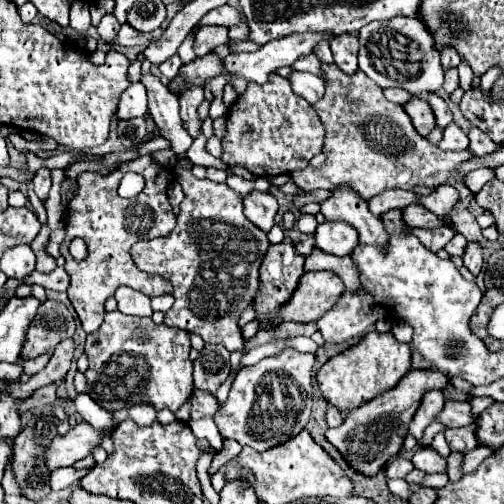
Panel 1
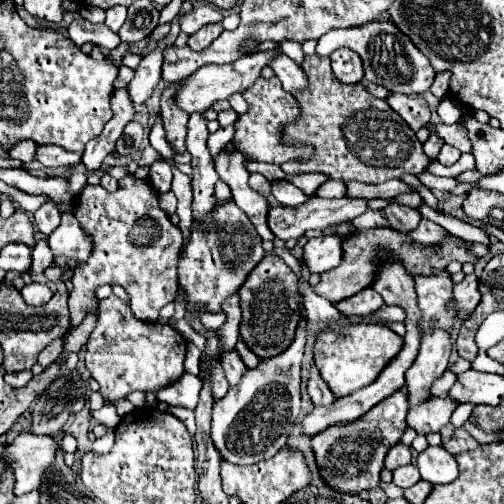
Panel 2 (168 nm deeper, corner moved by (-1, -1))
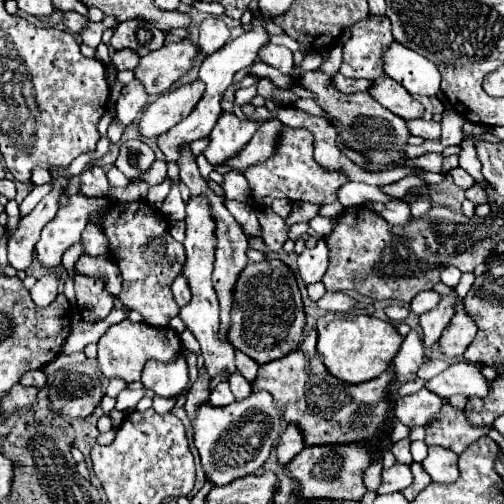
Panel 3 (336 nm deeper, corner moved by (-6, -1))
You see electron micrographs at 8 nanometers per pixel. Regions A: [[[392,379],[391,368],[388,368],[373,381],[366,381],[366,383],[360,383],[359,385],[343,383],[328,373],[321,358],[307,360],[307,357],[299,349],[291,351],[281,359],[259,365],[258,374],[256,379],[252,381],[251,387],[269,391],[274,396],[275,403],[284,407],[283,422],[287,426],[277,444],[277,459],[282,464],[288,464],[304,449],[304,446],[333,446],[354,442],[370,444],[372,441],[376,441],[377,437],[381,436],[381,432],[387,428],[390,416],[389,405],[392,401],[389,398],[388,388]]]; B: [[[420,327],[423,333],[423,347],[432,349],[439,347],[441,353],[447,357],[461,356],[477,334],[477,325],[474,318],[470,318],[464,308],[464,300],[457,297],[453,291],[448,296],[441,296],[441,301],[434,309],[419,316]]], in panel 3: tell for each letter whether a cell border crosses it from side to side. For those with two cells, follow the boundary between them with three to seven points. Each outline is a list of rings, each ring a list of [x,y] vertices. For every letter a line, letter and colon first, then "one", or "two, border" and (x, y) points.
A: two, border (287, 424), (293, 422), (299, 428), (305, 445)
B: two, border (457, 297), (452, 305), (453, 314), (438, 339), (438, 346)

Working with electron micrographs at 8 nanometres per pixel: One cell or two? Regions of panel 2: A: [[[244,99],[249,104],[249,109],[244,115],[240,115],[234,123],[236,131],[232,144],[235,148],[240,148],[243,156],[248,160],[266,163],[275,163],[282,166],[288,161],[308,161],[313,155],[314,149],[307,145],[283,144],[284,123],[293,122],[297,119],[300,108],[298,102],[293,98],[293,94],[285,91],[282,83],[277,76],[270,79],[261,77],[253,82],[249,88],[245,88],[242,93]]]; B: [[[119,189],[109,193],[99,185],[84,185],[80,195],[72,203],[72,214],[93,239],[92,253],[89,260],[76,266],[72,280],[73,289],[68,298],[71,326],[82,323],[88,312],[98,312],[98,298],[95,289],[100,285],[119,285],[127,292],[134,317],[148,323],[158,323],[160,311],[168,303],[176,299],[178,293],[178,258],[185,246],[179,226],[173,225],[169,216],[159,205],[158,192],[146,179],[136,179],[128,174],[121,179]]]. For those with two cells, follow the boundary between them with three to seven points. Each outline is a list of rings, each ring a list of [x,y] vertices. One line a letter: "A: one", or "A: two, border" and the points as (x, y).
A: one
B: one

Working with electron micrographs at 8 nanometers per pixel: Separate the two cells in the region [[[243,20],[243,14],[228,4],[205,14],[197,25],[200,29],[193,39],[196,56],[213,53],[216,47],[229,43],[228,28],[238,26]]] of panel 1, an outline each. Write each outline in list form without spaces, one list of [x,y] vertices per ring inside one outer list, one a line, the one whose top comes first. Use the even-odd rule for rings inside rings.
[[[224,4],[224,6],[219,6],[205,14],[197,26],[213,25],[232,28],[232,26],[238,26],[243,20],[245,21],[245,17],[240,11],[228,4]]]
[[[202,26],[193,39],[193,50],[197,57],[213,53],[214,49],[229,43],[228,28],[224,26]]]

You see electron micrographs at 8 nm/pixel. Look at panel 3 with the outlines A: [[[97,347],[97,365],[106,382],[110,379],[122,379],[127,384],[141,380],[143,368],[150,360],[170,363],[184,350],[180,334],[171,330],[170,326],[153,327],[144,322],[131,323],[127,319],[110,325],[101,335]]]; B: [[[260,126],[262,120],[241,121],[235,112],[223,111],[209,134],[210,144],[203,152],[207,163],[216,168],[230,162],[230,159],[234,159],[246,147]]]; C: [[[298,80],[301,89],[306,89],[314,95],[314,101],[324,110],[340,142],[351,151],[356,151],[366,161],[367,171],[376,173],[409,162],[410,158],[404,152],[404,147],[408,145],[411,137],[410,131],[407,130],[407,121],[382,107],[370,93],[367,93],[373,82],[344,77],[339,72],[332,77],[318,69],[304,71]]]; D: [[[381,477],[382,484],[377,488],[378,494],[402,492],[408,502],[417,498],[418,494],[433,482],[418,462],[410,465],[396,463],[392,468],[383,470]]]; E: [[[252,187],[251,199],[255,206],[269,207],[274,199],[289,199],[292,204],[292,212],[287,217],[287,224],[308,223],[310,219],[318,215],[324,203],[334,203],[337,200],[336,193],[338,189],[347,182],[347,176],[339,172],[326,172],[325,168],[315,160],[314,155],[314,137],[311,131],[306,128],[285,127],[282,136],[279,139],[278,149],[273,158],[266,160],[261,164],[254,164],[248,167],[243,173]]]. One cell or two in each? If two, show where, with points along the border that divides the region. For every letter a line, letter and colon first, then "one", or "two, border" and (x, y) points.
A: one
B: one
C: two, border (333, 77), (332, 80), (335, 86), (343, 92), (366, 92)
D: two, border (410, 465), (409, 468), (413, 480), (400, 491)
E: two, border (293, 202), (306, 201), (322, 204)

